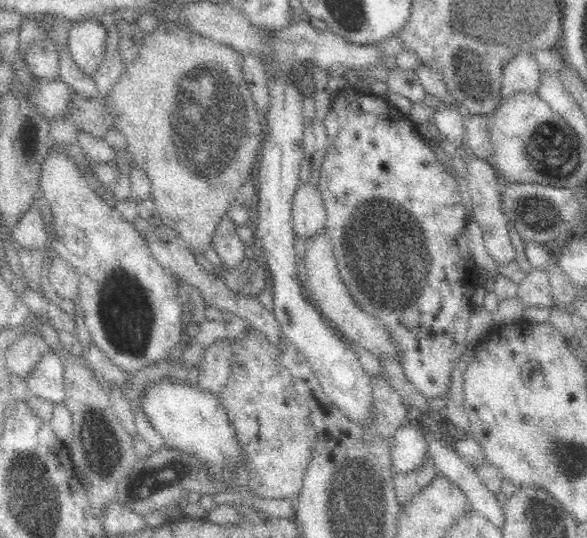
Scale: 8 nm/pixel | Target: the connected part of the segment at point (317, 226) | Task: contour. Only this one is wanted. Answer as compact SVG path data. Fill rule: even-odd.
M299 182L291 206L291 227L297 237L307 239L323 231L326 211L317 186Z

